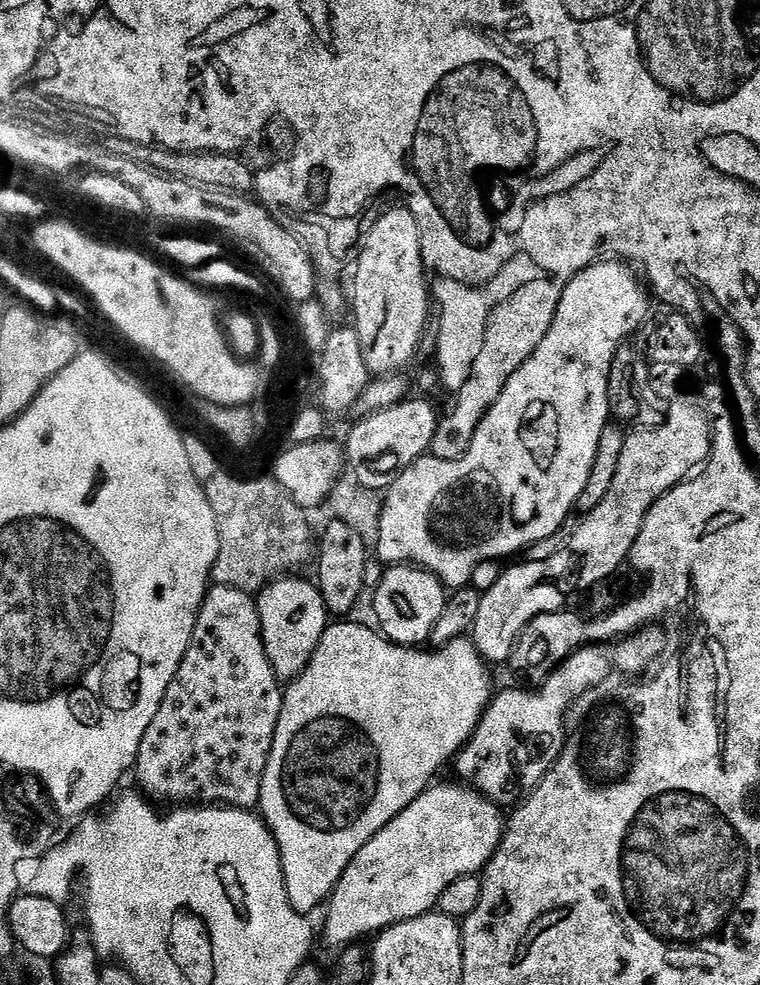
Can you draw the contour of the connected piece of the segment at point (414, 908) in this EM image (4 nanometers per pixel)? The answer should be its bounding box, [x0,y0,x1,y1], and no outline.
[324,783,506,950]

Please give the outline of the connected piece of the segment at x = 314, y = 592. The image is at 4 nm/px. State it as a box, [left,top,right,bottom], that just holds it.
[255,574,330,682]

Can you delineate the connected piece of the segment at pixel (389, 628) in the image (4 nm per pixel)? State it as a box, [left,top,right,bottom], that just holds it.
[372,564,449,646]

